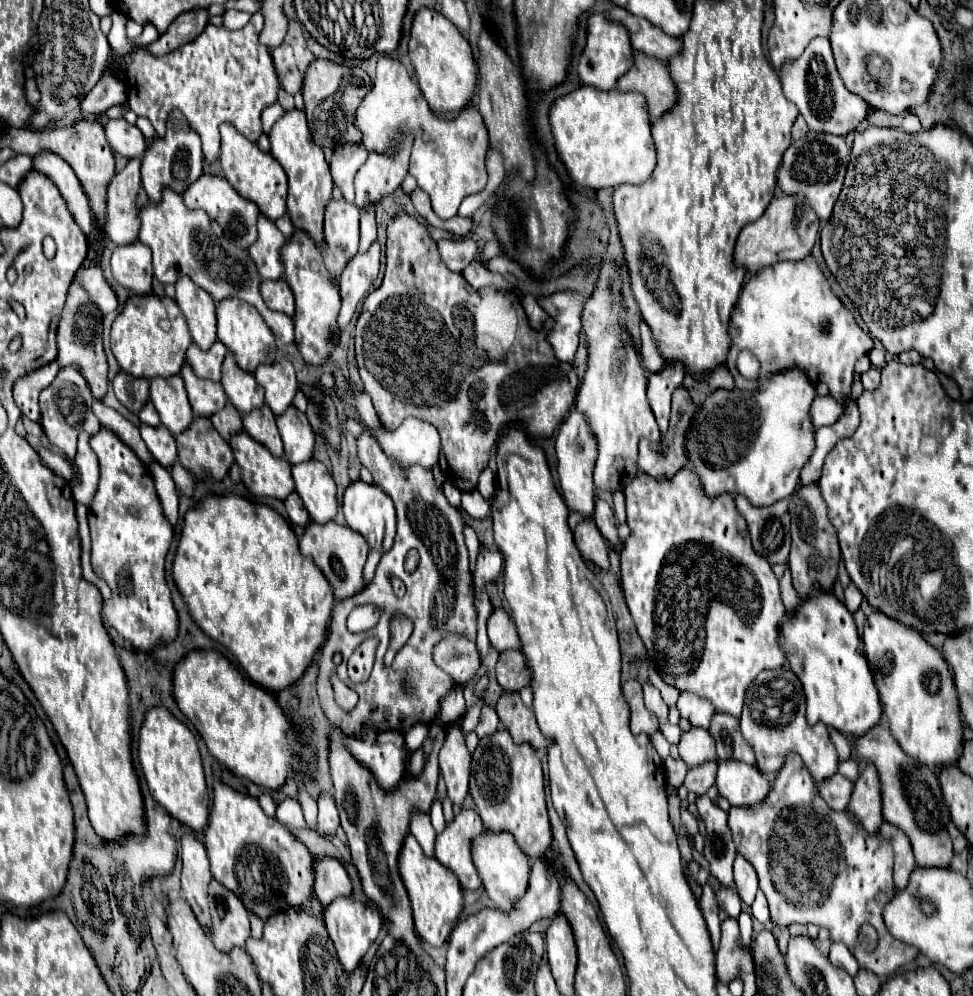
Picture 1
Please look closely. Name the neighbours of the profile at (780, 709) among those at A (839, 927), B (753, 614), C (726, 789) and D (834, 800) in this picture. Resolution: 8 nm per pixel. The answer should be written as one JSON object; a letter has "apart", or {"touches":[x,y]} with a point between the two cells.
{"A":{"touches":[803,764]},"B":{"touches":[751,682]},"C":{"touches":[759,769]},"D":{"touches":[826,778]}}

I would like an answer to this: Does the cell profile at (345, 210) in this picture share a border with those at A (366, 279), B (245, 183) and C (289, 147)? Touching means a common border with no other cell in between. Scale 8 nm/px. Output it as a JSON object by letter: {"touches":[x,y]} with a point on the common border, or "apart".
{"A":{"touches":[345,266]},"B":"apart","C":{"touches":[323,222]}}

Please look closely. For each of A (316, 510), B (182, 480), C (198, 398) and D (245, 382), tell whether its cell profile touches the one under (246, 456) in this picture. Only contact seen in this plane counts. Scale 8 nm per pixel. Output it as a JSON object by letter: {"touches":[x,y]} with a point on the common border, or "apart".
{"A":{"touches":[292,478]},"B":"apart","C":"apart","D":"apart"}

